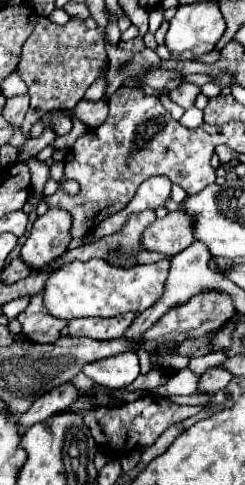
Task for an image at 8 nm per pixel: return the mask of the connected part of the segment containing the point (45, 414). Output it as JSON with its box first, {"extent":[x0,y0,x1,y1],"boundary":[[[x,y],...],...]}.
{"extent":[18,384,78,432],"boundary":[[[62,384],[54,390],[50,390],[46,396],[40,396],[38,400],[34,400],[34,404],[30,406],[28,412],[18,416],[20,432],[26,432],[30,426],[34,426],[58,412],[68,410],[76,398],[78,398],[78,392],[72,384]]]}

